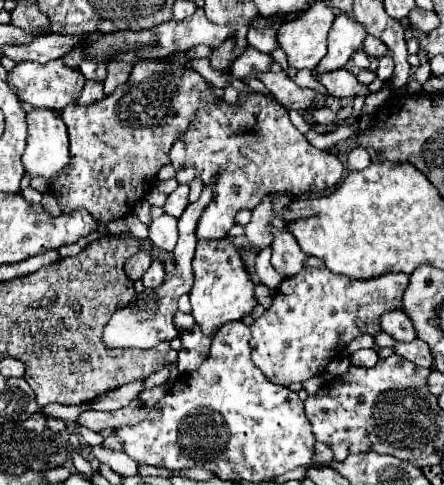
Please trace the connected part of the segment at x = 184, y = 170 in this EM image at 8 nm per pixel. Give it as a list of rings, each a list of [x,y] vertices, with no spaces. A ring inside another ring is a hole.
[[[241,92],[237,106],[231,106],[225,100],[201,106],[195,126],[171,146],[169,156],[180,184],[189,185],[195,176],[201,176],[207,184],[213,174],[221,172],[215,184],[215,198],[199,218],[199,240],[225,238],[235,224],[235,214],[243,208],[253,210],[271,192],[303,196],[333,190],[345,170],[337,156],[319,150],[305,140],[291,124],[287,108],[259,92]]]

